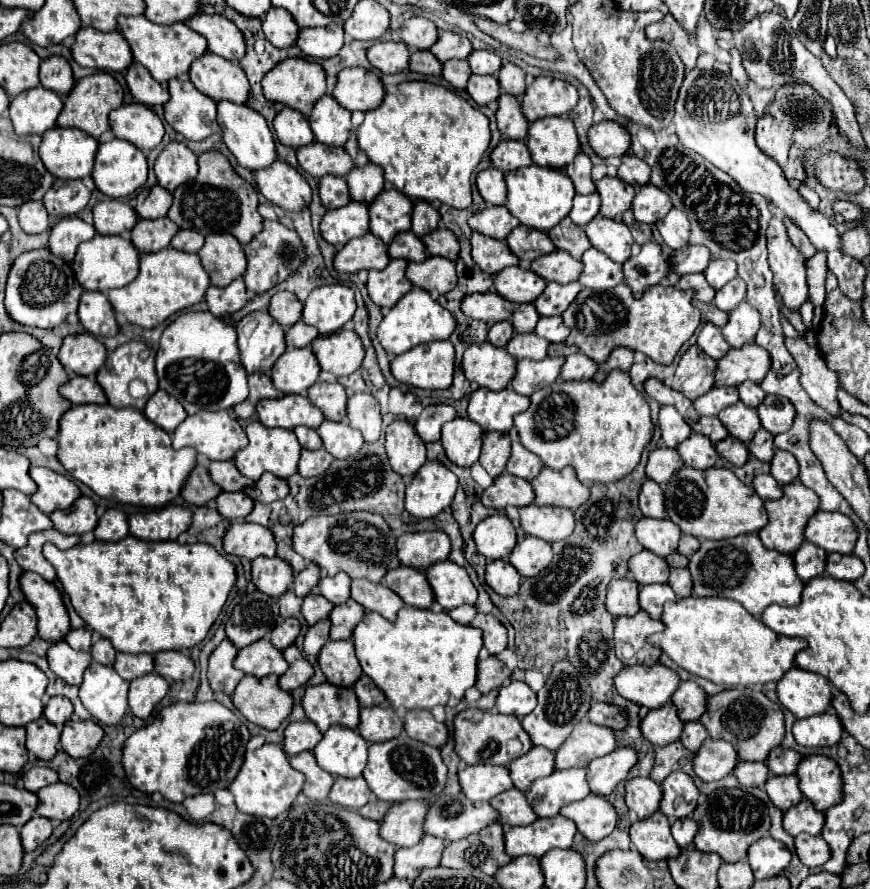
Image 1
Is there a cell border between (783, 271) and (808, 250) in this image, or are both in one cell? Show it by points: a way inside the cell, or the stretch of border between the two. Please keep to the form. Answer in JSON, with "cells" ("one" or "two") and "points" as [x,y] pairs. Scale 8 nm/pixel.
{"cells":"two","points":[[782,216],[783,223],[785,224],[785,229],[788,231],[788,236],[790,237],[792,244],[804,255],[804,258],[806,260]]}

